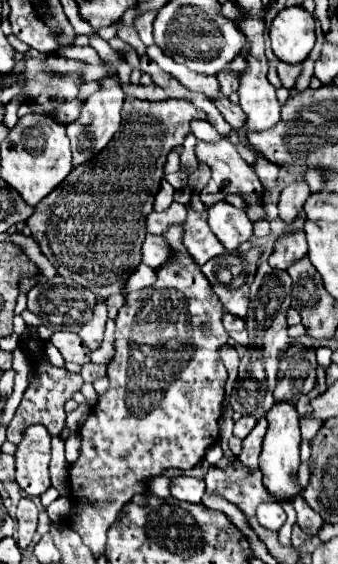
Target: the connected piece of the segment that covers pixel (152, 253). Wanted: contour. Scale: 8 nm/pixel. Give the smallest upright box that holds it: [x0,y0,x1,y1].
[142,233,170,269]

